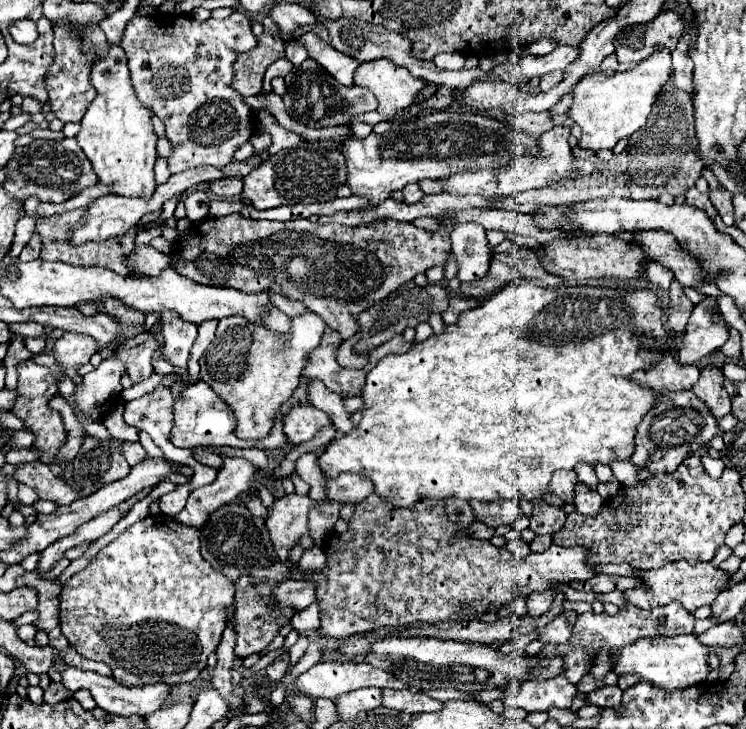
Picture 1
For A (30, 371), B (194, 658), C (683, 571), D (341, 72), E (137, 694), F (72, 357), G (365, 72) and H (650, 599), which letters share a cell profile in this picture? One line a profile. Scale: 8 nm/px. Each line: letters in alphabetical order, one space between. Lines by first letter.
A
B
C H
D
E
F
G

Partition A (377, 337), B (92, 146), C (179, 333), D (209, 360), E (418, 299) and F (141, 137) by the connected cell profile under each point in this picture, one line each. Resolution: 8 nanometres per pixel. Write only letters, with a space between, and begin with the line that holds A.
A E
B F
C
D

